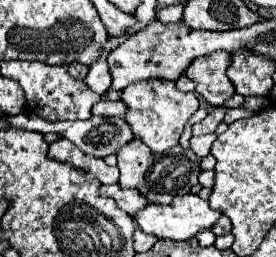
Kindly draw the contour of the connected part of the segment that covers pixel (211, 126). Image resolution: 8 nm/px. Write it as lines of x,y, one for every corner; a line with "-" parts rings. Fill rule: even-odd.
224,106
212,108
212,112
202,122
192,126
192,136
202,136
202,134
208,134
208,132
216,132
218,124
224,120
224,114
226,114

